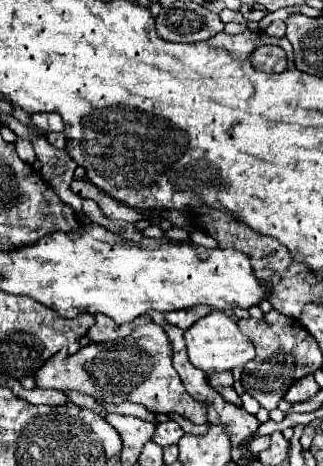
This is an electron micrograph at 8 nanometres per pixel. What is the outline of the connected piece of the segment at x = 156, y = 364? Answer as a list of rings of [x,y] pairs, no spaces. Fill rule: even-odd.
[[[156,323],[140,325],[122,341],[108,341],[106,345],[90,343],[82,347],[76,355],[60,349],[44,363],[42,369],[38,369],[36,383],[42,389],[76,389],[106,403],[132,401],[144,405],[152,413],[174,411],[196,425],[206,423],[206,405],[194,401],[186,393],[176,369],[172,367],[170,341],[166,339],[164,329]]]

